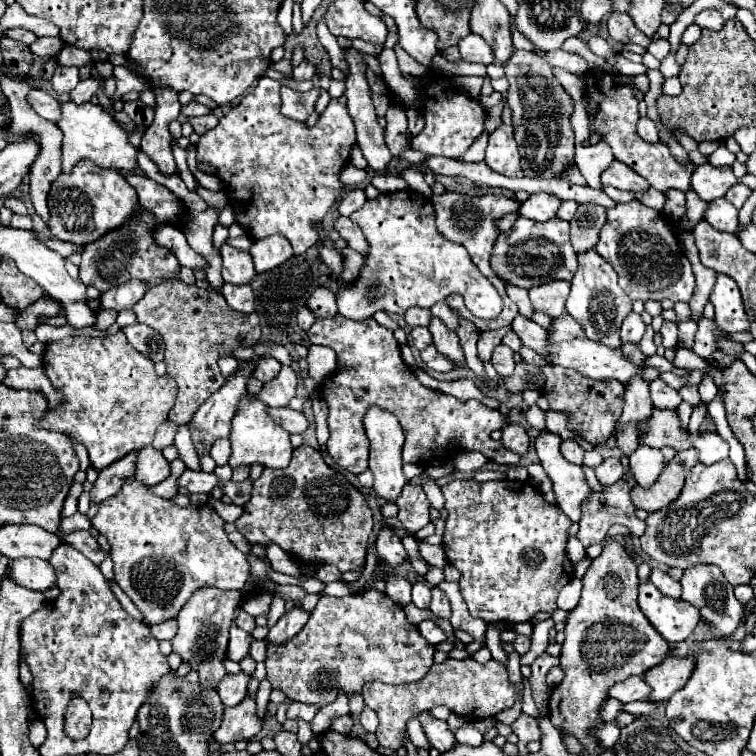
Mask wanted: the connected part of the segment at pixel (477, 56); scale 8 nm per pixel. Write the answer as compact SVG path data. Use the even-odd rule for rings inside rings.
M470 33L462 41L458 41L458 49L460 49L460 55L464 61L482 63L482 65L490 65L494 61L490 45L486 45L486 41L482 41L482 37L478 37L474 33Z

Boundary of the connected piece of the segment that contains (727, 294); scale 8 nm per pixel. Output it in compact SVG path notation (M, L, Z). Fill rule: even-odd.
M718 275L710 293L710 303L716 309L716 325L726 333L746 331L750 321L742 307L740 289L728 275Z

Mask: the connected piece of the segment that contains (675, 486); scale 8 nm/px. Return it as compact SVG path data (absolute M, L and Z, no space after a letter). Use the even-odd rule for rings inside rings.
M694 449L678 451L674 455L674 459L666 463L666 467L662 469L662 473L658 475L658 479L654 481L654 485L650 489L644 489L640 485L632 487L632 491L630 491L632 503L638 509L644 509L648 513L670 505L670 501L674 501L674 497L678 497L678 493L682 491L686 471L690 471L696 463L698 463L698 459L696 459Z

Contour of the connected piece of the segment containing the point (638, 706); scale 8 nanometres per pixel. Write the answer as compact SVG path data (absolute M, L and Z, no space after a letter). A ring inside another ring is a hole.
M636 701L636 703L624 703L624 705L622 705L622 711L632 713L632 715L650 715L656 707L658 707L658 703L650 703L650 701Z

